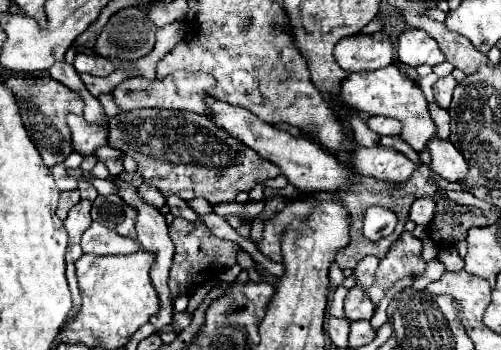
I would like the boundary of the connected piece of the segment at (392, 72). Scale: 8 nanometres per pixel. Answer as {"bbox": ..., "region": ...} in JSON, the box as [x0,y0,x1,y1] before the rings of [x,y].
{"bbox":[340,63,436,153],"region":[[[394,63],[388,67],[376,69],[372,73],[358,73],[344,79],[340,85],[340,101],[362,115],[384,115],[384,117],[398,119],[402,123],[400,139],[404,139],[418,153],[426,147],[426,143],[432,137],[436,137],[436,127],[430,119],[428,101],[422,89],[418,87],[418,83],[406,77]]]}

